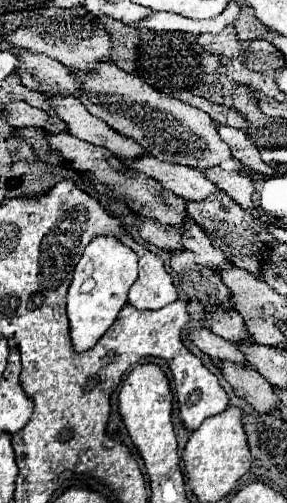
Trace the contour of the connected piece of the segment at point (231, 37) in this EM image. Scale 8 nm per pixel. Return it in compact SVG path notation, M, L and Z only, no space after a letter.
M228 26L220 34L200 34L198 42L202 46L206 46L208 52L214 52L218 56L228 56L228 58L240 56L242 50L244 50L242 40L238 40L238 36L236 36L234 26Z

